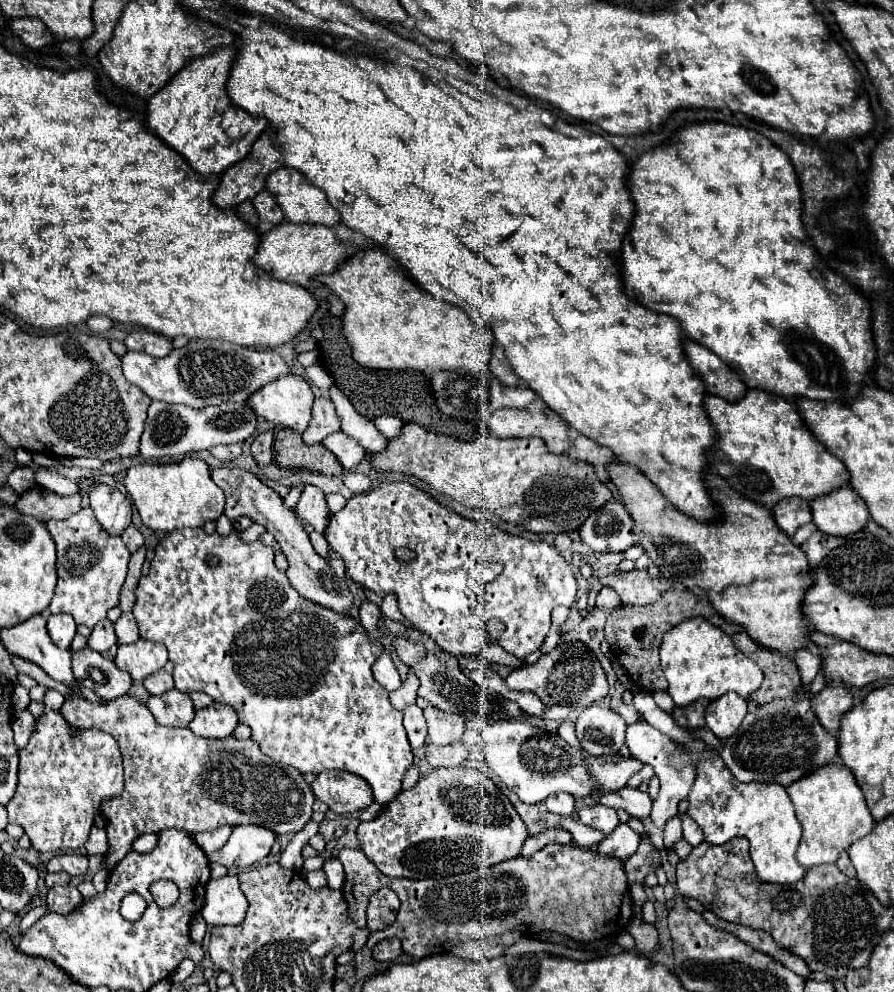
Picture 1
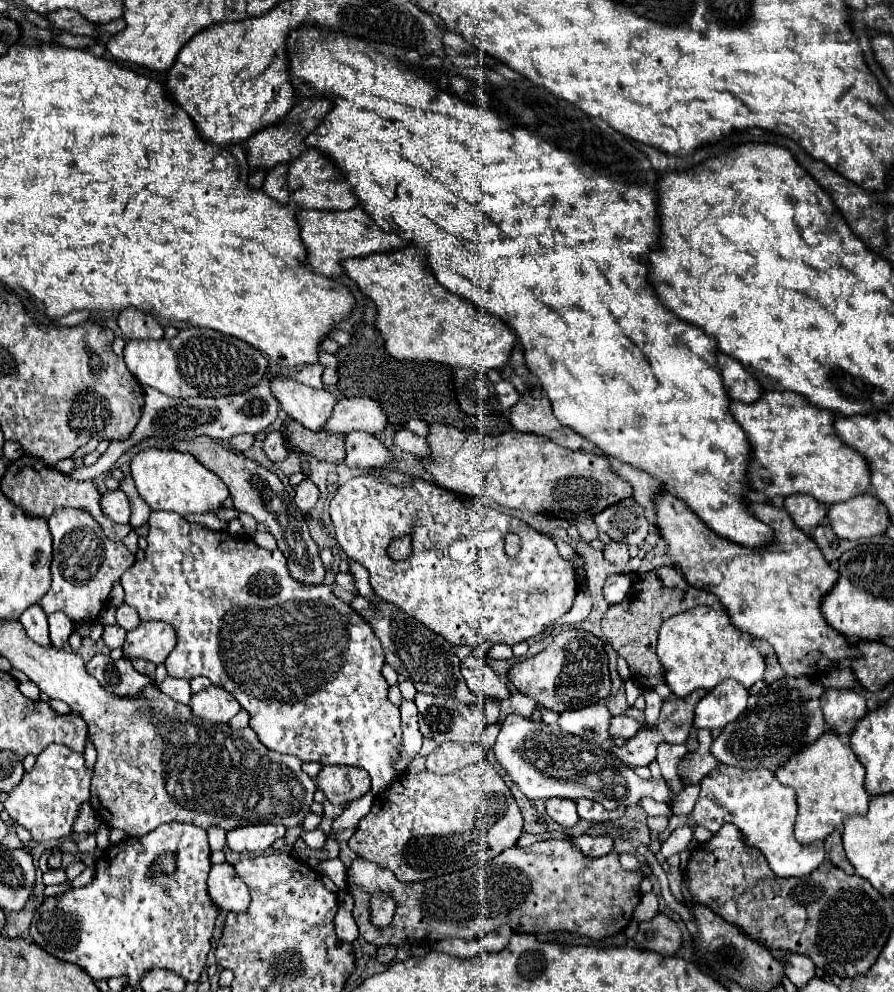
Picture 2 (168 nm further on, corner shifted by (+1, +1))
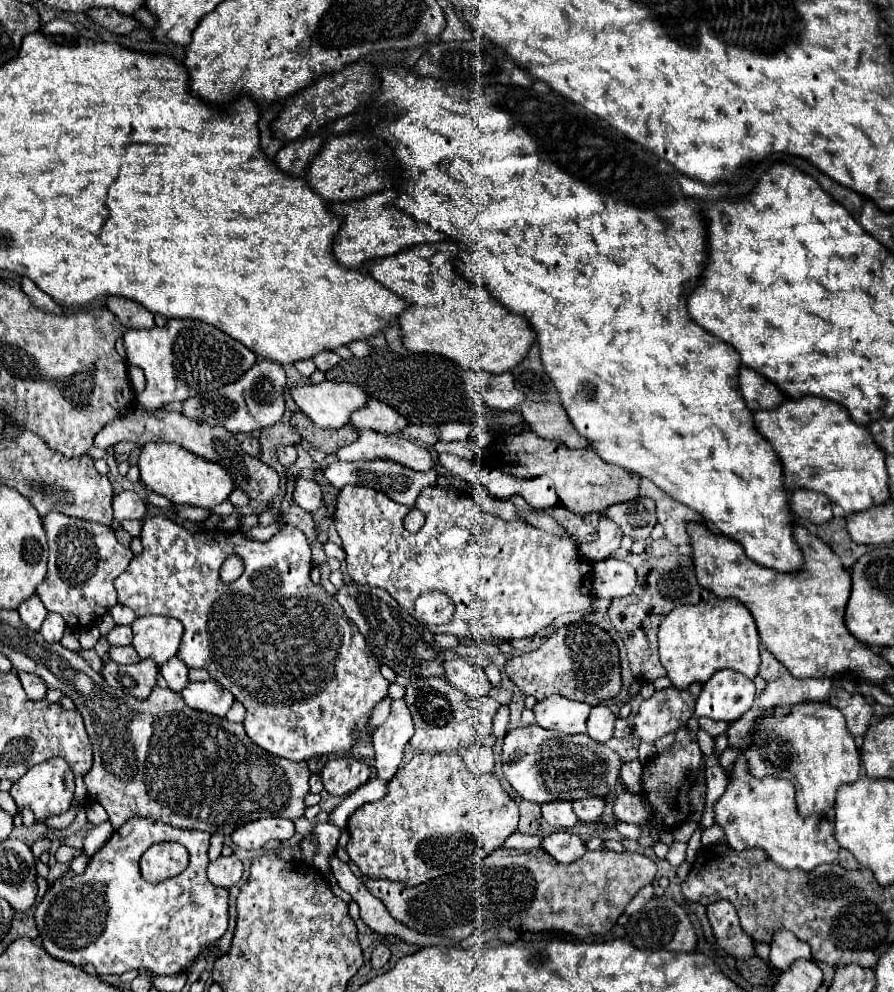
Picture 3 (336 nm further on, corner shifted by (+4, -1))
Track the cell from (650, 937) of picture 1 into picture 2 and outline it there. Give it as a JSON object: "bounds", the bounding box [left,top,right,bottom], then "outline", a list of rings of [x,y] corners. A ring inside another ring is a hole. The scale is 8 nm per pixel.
{"bounds":[637,914,681,956],"outline":[[[657,914],[649,922],[639,924],[637,942],[645,950],[653,950],[665,956],[671,956],[681,946],[681,932],[673,920],[663,914]]]}

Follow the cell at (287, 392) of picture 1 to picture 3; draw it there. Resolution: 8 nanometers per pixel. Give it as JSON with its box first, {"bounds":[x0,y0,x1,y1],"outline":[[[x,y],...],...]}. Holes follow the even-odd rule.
{"bounds":[290,380,370,428],"outline":[[[330,380],[296,386],[290,394],[300,412],[304,412],[318,428],[342,428],[350,422],[352,412],[370,402],[370,396],[362,386]]]}

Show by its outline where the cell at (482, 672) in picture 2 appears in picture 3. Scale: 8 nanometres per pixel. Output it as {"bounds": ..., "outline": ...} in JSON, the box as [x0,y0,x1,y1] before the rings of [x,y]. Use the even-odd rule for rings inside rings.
{"bounds":[442,658,492,698],"outline":[[[460,658],[446,660],[442,668],[446,674],[446,680],[458,690],[462,690],[464,694],[468,694],[470,698],[486,696],[492,690],[492,684],[488,682],[484,668],[470,666],[466,660],[460,660]]]}

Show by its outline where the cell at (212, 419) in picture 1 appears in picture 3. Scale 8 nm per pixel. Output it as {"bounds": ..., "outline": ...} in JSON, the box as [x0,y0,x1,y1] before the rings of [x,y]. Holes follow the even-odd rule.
{"bounds":[182,360,286,434],"outline":[[[260,360],[248,372],[244,372],[238,382],[226,384],[214,392],[188,398],[182,406],[182,412],[194,420],[202,420],[214,426],[224,426],[232,434],[252,434],[266,426],[276,424],[286,408],[286,374],[278,362]]]}

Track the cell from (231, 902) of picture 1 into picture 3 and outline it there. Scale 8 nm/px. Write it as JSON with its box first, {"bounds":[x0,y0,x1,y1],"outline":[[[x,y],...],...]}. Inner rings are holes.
{"bounds":[208,854,242,888],"outline":[[[236,854],[220,856],[218,860],[208,864],[208,880],[216,886],[230,888],[240,880],[240,876],[242,876],[242,862]]]}

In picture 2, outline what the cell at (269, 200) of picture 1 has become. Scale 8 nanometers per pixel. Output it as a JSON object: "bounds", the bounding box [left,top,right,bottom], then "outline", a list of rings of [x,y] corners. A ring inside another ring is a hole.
{"bounds":[263,164,289,204],"outline":[[[279,164],[275,166],[273,170],[267,172],[265,176],[265,182],[263,182],[263,192],[273,198],[275,202],[279,204],[289,204],[289,192],[287,192],[287,186],[285,186],[285,170],[287,170],[287,164]]]}

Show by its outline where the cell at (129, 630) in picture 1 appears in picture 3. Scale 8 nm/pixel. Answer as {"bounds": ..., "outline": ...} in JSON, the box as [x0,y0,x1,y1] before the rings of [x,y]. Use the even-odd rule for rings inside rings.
{"bounds":[110,604,136,624],"outline":[[[116,604],[114,608],[110,608],[110,614],[112,614],[116,624],[132,624],[134,618],[136,618],[136,614],[124,604]]]}

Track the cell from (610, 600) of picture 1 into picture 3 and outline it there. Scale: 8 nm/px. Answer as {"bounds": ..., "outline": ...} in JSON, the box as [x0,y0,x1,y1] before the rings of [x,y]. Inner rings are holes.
{"bounds":[594,558,636,598],"outline":[[[606,558],[594,564],[594,594],[598,598],[616,598],[632,592],[636,572],[628,562]]]}

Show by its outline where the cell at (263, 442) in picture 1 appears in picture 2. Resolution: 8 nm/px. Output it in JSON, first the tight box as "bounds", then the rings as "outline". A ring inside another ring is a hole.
{"bounds":[263,432,289,462],"outline":[[[269,432],[265,442],[263,442],[263,452],[267,454],[267,458],[271,462],[281,462],[287,458],[289,450],[287,450],[287,444],[283,440],[283,434],[281,432]]]}

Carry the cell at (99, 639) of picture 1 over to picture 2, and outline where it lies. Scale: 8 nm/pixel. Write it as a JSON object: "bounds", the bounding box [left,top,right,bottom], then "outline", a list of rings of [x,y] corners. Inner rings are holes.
{"bounds":[101,626,125,648],"outline":[[[105,626],[105,630],[103,630],[103,636],[101,636],[101,640],[105,642],[105,646],[107,648],[121,648],[123,646],[123,640],[125,640],[125,630],[121,628],[121,626]]]}

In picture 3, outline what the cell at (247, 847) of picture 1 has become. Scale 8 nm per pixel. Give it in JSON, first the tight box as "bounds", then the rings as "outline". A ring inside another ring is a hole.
{"bounds":[232,818,294,850],"outline":[[[262,818],[250,824],[244,824],[232,834],[236,846],[244,850],[262,848],[268,840],[288,840],[294,836],[294,822],[286,818]]]}

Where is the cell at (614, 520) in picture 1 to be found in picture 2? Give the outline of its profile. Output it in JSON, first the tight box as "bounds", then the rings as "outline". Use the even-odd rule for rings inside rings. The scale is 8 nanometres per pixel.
{"bounds":[593,498,649,546],"outline":[[[633,498],[605,508],[593,520],[597,530],[603,532],[609,540],[623,542],[627,546],[643,544],[645,536],[649,534],[649,522],[643,514],[643,506],[639,506]]]}

